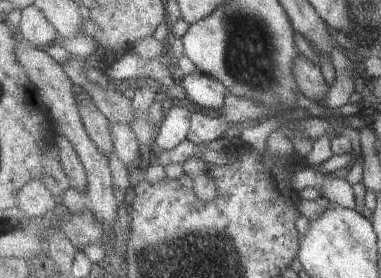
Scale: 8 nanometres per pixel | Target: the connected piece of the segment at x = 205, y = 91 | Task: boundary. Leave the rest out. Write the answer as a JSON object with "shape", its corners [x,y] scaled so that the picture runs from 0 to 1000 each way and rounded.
{"shape":[[[528,252],[491,270],[475,309],[491,367],[512,381],[575,399],[591,378],[591,306],[562,277],[538,270]]]}

